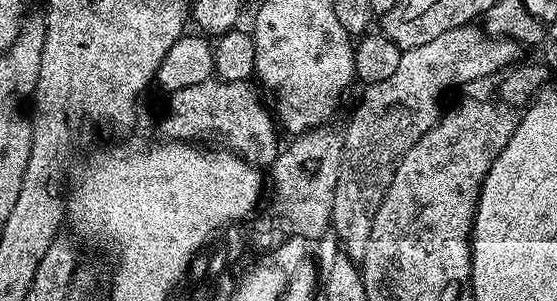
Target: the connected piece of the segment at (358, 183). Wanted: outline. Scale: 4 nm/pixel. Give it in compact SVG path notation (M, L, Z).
M474 23L461 25L436 35L436 39L424 43L424 47L405 50L394 74L388 75L384 83L365 86L366 94L359 99L342 133L340 179L336 179L336 195L330 216L332 233L341 252L349 255L355 263L365 258L374 216L386 188L392 183L400 159L423 133L437 123L442 96L450 88L453 90L469 81L501 74L519 60L518 52L517 41L491 37Z

